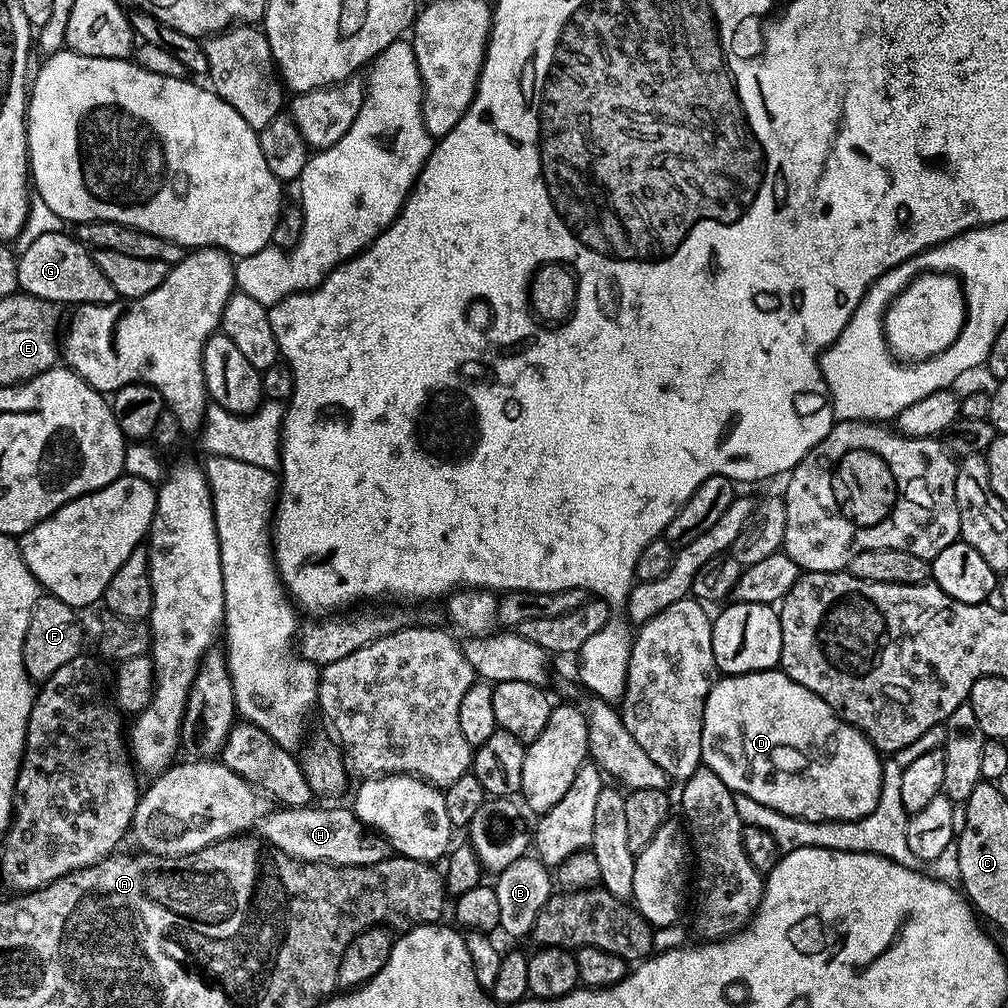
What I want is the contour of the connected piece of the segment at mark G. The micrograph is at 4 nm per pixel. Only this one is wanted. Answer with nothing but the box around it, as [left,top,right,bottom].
[16,230,118,306]

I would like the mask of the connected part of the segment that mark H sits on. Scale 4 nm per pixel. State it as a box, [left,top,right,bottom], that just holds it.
[258,807,390,866]

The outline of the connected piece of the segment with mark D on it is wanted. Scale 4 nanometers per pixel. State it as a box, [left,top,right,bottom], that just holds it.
[702,670,884,826]

